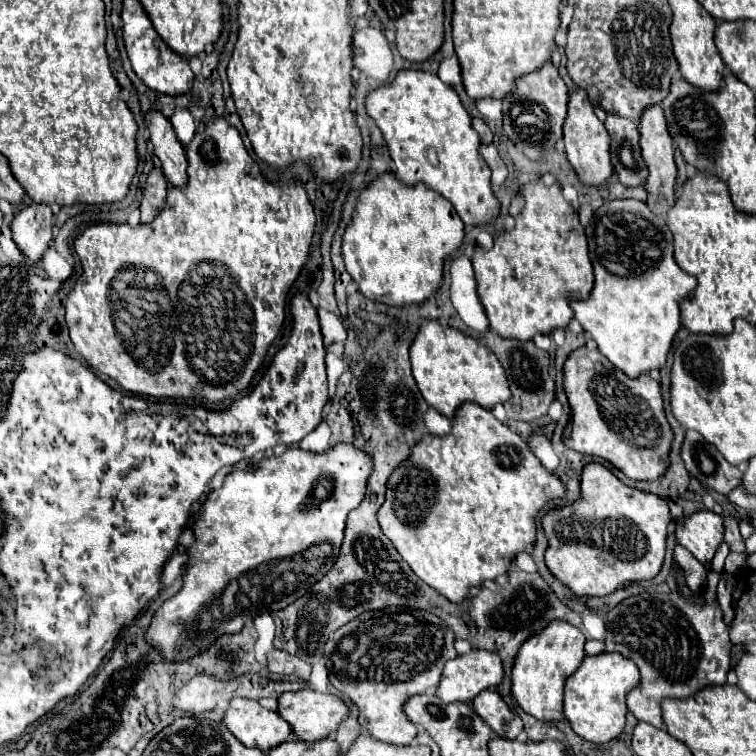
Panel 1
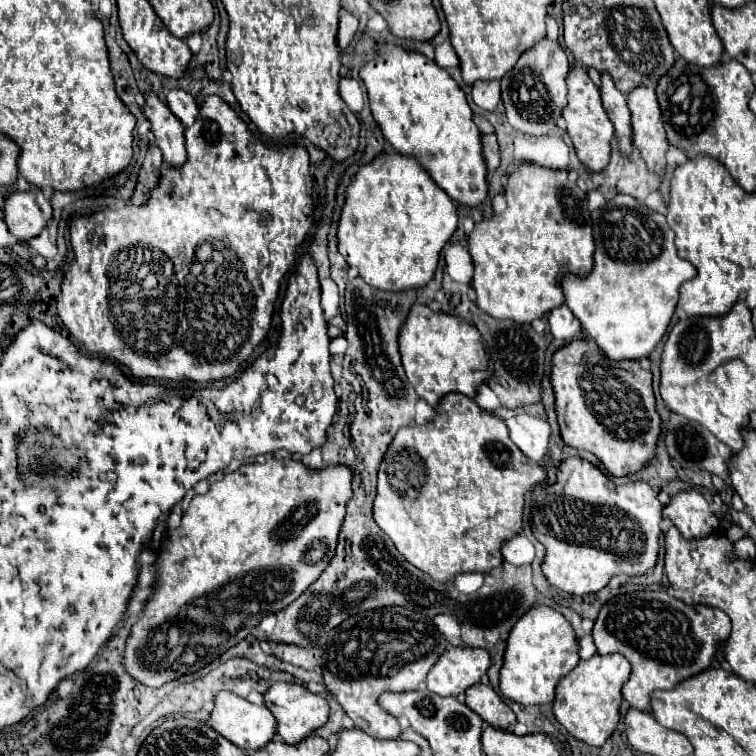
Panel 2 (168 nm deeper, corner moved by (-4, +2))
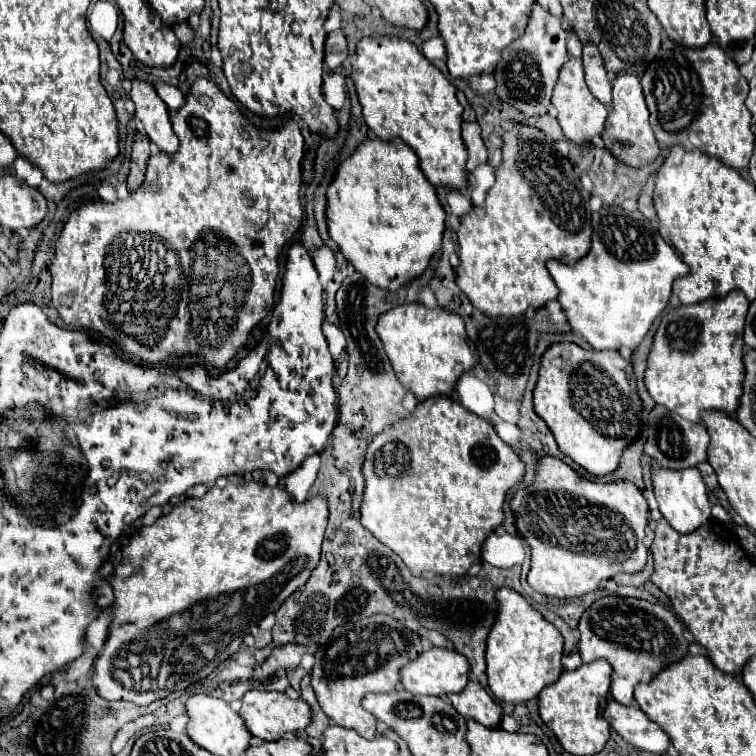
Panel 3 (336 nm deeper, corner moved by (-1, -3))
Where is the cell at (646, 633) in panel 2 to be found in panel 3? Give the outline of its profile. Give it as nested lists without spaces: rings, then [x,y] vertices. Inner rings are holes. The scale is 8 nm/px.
[[[605,596],[593,602],[583,612],[577,630],[581,634],[581,660],[593,662],[605,658],[611,664],[611,696],[621,704],[631,704],[635,686],[639,682],[649,682],[661,668],[681,660],[689,646],[683,634],[685,626],[671,610],[639,598]]]

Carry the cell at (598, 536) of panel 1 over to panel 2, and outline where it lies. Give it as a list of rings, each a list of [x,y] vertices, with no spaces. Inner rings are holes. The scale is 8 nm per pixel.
[[[570,457],[562,463],[558,481],[554,485],[536,487],[532,499],[532,533],[546,547],[542,571],[552,587],[570,595],[588,595],[604,589],[610,579],[620,573],[646,575],[656,567],[664,503],[658,501],[658,493],[648,483],[638,481],[630,485],[614,485],[608,475],[590,461]]]

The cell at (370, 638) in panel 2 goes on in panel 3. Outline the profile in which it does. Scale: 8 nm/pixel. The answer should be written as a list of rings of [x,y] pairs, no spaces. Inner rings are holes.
[[[383,614],[339,626],[329,642],[315,654],[315,666],[311,670],[311,686],[321,710],[333,724],[351,728],[367,740],[375,738],[375,716],[361,706],[363,696],[369,692],[393,692],[399,682],[399,670],[421,652],[421,638],[403,628],[395,618]]]

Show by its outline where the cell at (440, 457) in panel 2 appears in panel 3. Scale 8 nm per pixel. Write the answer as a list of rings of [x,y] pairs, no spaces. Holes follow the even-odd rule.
[[[435,396],[435,398],[427,398],[423,402],[417,404],[417,408],[403,418],[401,422],[395,422],[393,426],[389,426],[387,430],[379,432],[371,444],[367,446],[365,452],[365,462],[363,462],[363,478],[365,478],[365,490],[363,490],[363,502],[361,502],[361,524],[385,546],[389,546],[405,564],[407,568],[413,570],[415,576],[423,576],[423,574],[435,574],[435,576],[451,576],[451,578],[459,578],[465,576],[473,566],[481,564],[479,556],[481,556],[481,542],[485,542],[485,538],[491,534],[491,528],[499,526],[503,522],[503,502],[507,496],[507,490],[515,484],[519,484],[523,480],[525,474],[525,464],[519,460],[519,456],[511,450],[511,446],[507,446],[493,430],[491,422],[479,418],[477,414],[469,412],[467,408],[463,408],[455,398],[449,396]]]

